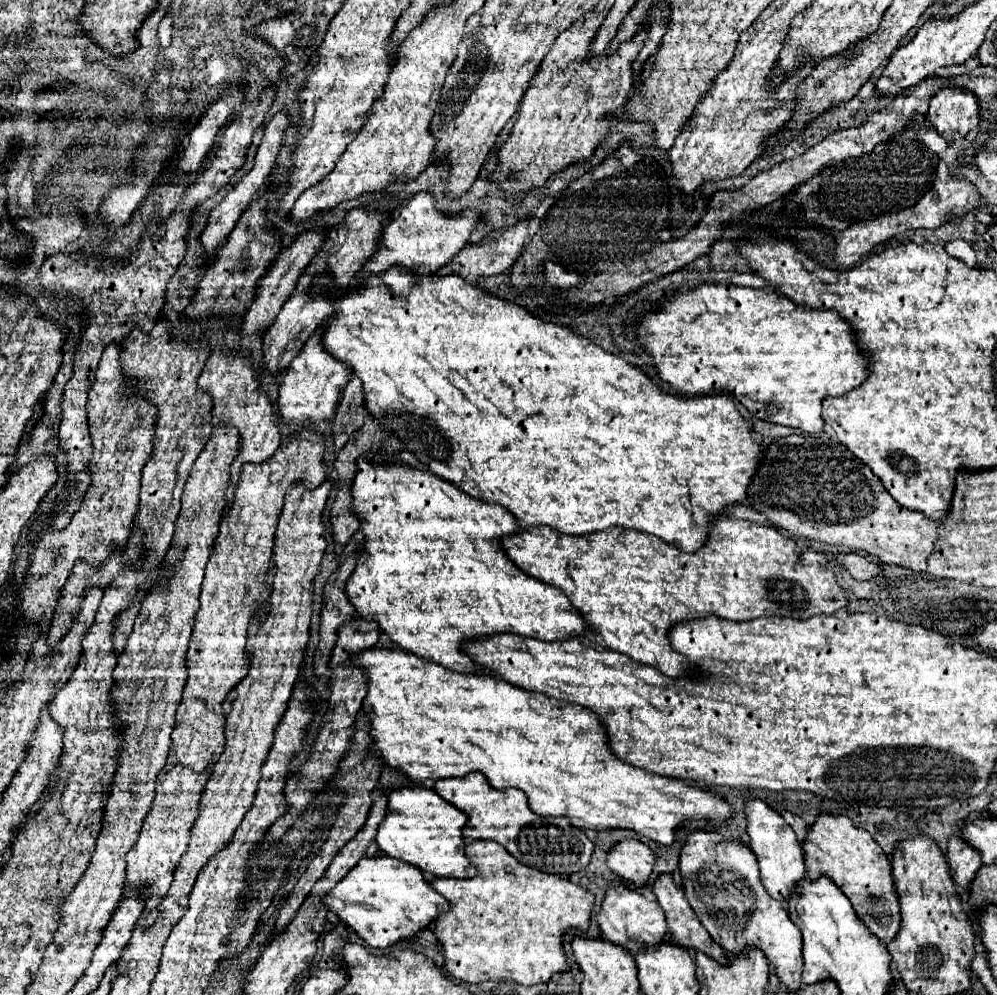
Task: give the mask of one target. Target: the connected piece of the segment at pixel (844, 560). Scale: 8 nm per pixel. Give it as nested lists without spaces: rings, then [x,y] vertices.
[[[839,554],[837,558],[839,558],[841,566],[857,580],[873,580],[881,574],[879,564],[875,564],[869,558],[863,558],[859,554]]]

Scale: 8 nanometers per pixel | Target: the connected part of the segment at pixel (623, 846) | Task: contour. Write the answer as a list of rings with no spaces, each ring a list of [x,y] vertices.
[[[633,838],[615,844],[607,858],[607,866],[621,880],[625,880],[629,886],[637,890],[649,882],[653,874],[653,864],[655,864],[653,850],[647,844]]]

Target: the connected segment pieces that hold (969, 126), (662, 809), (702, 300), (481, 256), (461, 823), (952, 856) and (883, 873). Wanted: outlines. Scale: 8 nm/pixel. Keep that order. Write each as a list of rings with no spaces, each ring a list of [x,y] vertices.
[[[945,88],[945,92],[937,92],[937,96],[933,96],[927,116],[933,130],[953,144],[979,126],[979,104],[969,96],[969,92]]]
[[[373,648],[353,656],[353,662],[369,674],[365,712],[371,718],[373,752],[377,752],[387,766],[407,774],[415,784],[481,772],[493,788],[523,790],[531,810],[541,816],[567,816],[569,824],[581,830],[635,830],[663,846],[675,842],[675,830],[683,828],[687,820],[697,818],[719,826],[733,816],[733,806],[713,790],[649,774],[613,756],[603,720],[595,718],[593,712],[579,704],[551,700],[543,694],[503,682],[501,678],[459,674],[405,650]]]
[[[703,284],[699,288],[695,288],[693,292],[675,296],[673,300],[669,300],[669,304],[665,304],[665,308],[661,312],[655,312],[653,316],[645,316],[643,322],[637,326],[637,340],[643,344],[643,348],[647,350],[647,354],[655,360],[655,366],[659,370],[659,376],[663,382],[669,382],[673,386],[677,386],[677,390],[681,394],[717,394],[717,392],[733,392],[733,396],[759,420],[765,422],[773,422],[773,424],[781,424],[781,426],[791,426],[791,428],[799,428],[803,434],[821,434],[823,432],[823,418],[821,418],[821,402],[827,396],[843,396],[849,390],[861,386],[867,376],[869,376],[869,358],[865,358],[865,354],[861,352],[861,348],[857,346],[857,336],[855,330],[849,326],[849,322],[835,310],[815,310],[815,308],[807,308],[807,306],[799,306],[793,300],[785,300],[785,296],[781,296],[779,292],[773,292],[769,288],[763,290],[753,290],[753,288],[743,288],[743,286],[733,286],[733,284]]]
[[[529,220],[507,228],[499,240],[491,244],[469,244],[449,264],[451,270],[465,278],[465,282],[477,284],[481,276],[493,276],[507,270],[519,256],[523,244],[529,242]]]
[[[399,788],[389,794],[387,816],[377,830],[377,844],[387,856],[405,860],[435,878],[473,878],[477,870],[465,856],[465,824],[467,814],[445,802],[435,790]]]
[[[953,834],[949,838],[947,864],[949,864],[949,872],[951,872],[953,880],[963,890],[969,890],[977,870],[981,868],[981,860],[979,860],[977,852],[973,852],[973,848],[969,848],[969,844],[961,844],[961,840],[957,840],[957,834]]]
[[[819,814],[803,842],[807,880],[827,876],[849,898],[863,924],[881,940],[891,942],[899,932],[897,890],[891,878],[891,862],[867,830],[855,828],[847,816]]]

